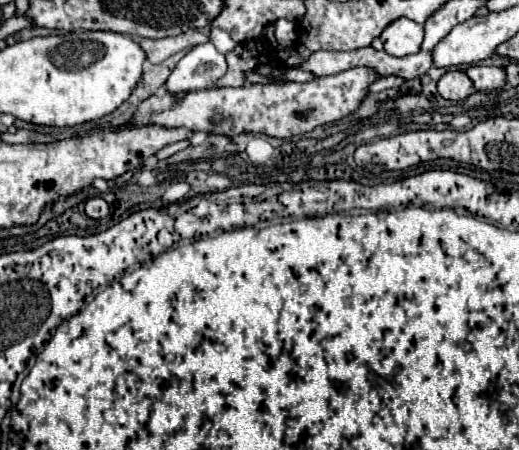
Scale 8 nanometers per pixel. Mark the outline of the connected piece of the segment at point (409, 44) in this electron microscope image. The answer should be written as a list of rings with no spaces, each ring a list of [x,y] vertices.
[[[398,18],[382,32],[380,40],[384,42],[384,50],[390,56],[404,58],[420,52],[424,40],[424,28],[418,26],[416,22],[410,22],[408,18]]]

